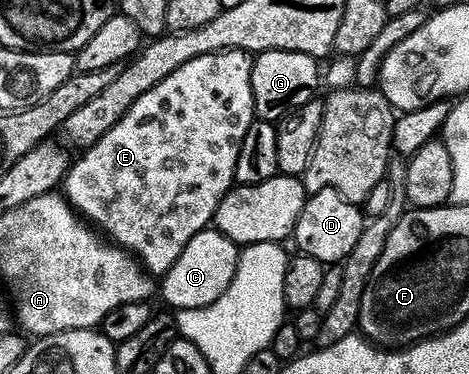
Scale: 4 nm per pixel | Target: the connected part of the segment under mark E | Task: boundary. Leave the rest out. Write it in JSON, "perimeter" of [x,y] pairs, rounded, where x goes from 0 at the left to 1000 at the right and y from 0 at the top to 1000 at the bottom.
{"perimeter":[[[512,131],[463,136],[392,163],[392,174],[358,195],[341,227],[324,227],[316,249],[290,259],[264,313],[149,439],[136,519],[151,551],[207,599],[249,658],[290,684],[322,738],[345,738],[367,698],[384,687],[392,655],[401,655],[418,623],[450,604],[469,537],[501,497],[503,420],[520,356],[529,356],[546,318],[537,259],[539,171],[535,139]]]}

